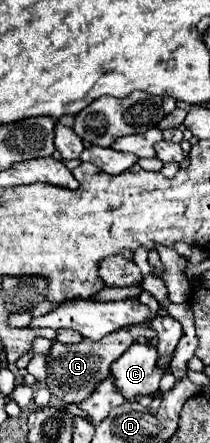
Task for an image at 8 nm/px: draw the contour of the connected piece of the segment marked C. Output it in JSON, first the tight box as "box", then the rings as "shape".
{"box":[110,343,164,401],"shape":[[[134,343],[116,363],[112,363],[110,375],[124,399],[136,401],[140,395],[156,393],[164,373],[156,369],[156,349],[144,343]]]}

